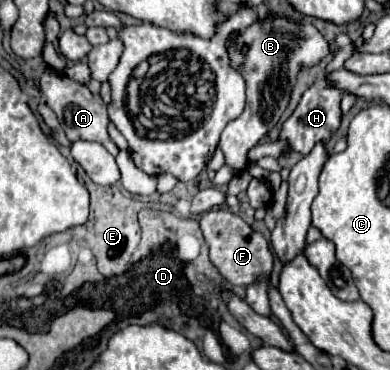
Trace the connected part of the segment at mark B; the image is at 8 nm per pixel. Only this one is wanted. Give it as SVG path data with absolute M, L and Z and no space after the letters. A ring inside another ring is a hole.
M270 19L270 21L258 21L258 25L252 25L248 29L238 31L236 45L230 49L230 63L234 69L238 69L246 79L246 109L244 113L230 121L226 129L222 131L218 149L224 153L226 165L232 169L234 175L248 169L248 151L278 123L280 115L284 113L290 91L296 83L296 75L302 65L316 65L330 53L330 45L326 39L316 31L316 27L310 25L310 43L306 45L306 35L302 35L302 41L294 37L296 25L284 19ZM262 23L262 25L260 25ZM248 43L250 51L248 55L242 55L242 45Z

